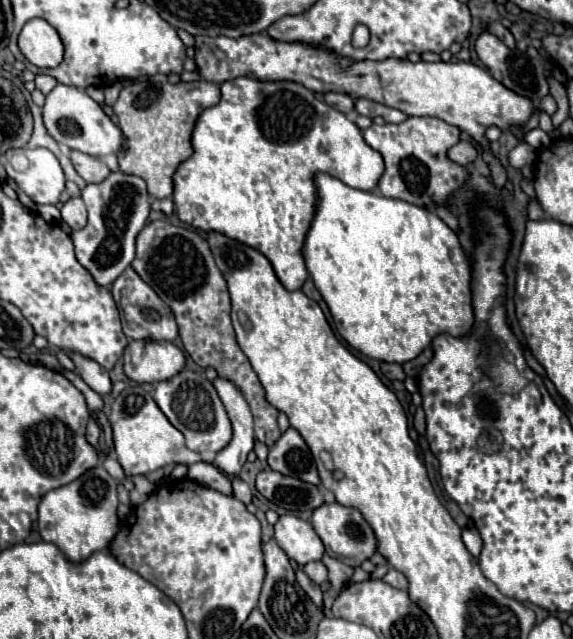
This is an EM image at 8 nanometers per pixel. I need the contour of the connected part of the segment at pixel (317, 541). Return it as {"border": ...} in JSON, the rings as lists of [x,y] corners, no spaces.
{"border":[[[281,516],[275,524],[275,540],[291,560],[305,566],[311,560],[321,560],[325,554],[321,538],[313,526],[297,516]]]}

